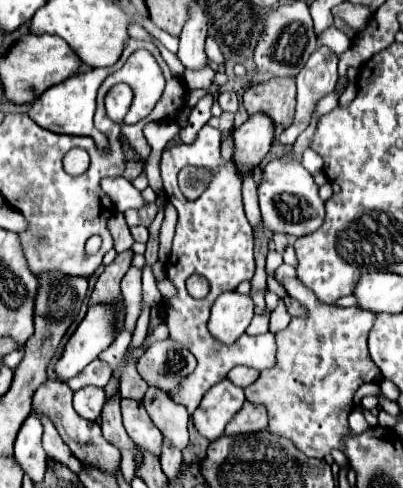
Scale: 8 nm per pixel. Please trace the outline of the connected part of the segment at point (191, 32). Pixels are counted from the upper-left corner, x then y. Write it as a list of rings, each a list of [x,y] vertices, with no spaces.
[[[192,2],[188,6],[188,20],[180,34],[180,50],[178,58],[186,68],[202,68],[206,66],[206,52],[204,52],[204,40],[206,40],[206,14],[198,2]]]

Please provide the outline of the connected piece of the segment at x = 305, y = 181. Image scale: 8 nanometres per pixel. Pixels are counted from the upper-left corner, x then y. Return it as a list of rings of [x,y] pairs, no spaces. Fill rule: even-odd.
[[[334,88],[328,96],[320,98],[320,102],[316,102],[316,108],[312,112],[312,120],[310,120],[308,128],[296,138],[296,142],[292,144],[292,150],[286,156],[276,158],[276,160],[266,164],[264,174],[262,174],[262,182],[258,186],[260,210],[262,210],[266,230],[282,232],[282,234],[298,238],[298,236],[304,236],[304,234],[318,230],[324,224],[324,216],[326,216],[324,200],[318,196],[318,184],[314,182],[312,174],[302,166],[300,158],[302,158],[302,152],[306,148],[310,148],[310,142],[312,142],[312,136],[316,132],[316,124],[318,124],[320,116],[328,114],[330,110],[334,110],[338,106],[338,96],[340,96],[340,90]]]

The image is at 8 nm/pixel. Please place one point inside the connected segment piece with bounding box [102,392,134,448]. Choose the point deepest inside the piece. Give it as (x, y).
(114, 432)

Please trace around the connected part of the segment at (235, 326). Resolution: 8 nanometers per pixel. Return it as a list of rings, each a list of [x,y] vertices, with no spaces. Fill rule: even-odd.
[[[224,292],[212,306],[208,330],[220,344],[234,344],[248,328],[254,316],[254,304],[250,296],[238,292]]]

